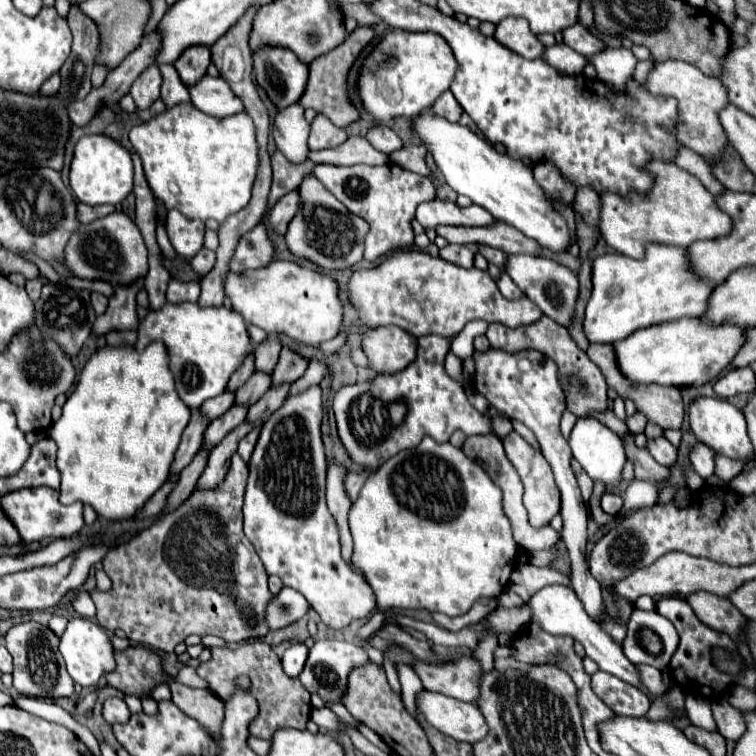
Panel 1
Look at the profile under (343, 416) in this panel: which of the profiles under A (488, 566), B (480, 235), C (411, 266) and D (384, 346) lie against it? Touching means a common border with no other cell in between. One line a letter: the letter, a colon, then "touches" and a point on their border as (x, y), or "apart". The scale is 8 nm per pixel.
A: touches (413, 448)
B: apart
C: touches (434, 334)
D: touches (405, 366)

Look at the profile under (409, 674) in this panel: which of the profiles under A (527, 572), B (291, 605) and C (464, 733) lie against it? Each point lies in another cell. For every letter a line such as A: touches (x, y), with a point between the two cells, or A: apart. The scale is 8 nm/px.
A: apart
B: apart
C: touches (416, 695)

